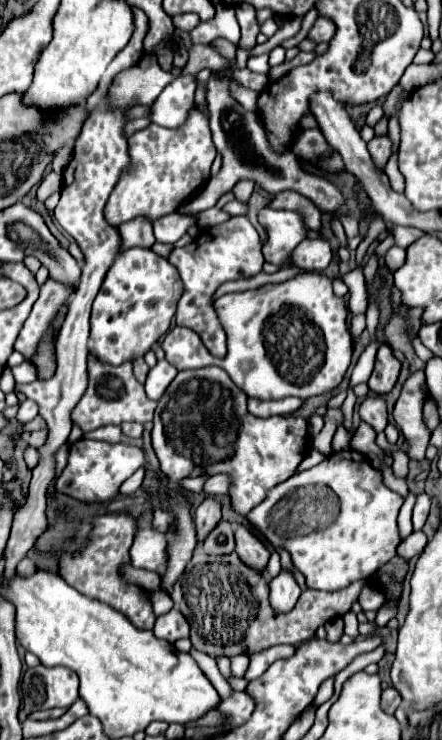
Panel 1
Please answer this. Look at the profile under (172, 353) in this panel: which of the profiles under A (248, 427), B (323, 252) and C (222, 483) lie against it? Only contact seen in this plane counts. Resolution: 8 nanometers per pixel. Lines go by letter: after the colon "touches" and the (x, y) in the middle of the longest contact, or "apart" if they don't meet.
A: touches (224, 371)
B: touches (313, 270)
C: apart

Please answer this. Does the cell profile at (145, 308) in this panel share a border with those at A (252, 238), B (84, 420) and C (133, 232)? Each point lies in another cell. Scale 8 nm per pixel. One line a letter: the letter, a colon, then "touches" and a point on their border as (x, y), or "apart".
A: touches (180, 281)
B: touches (107, 361)
C: touches (135, 247)

